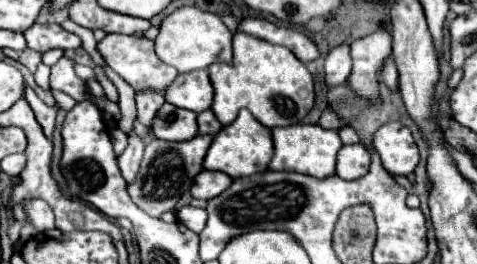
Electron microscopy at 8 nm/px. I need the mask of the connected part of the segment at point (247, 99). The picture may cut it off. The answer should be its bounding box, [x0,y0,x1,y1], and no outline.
[208,34,314,128]

